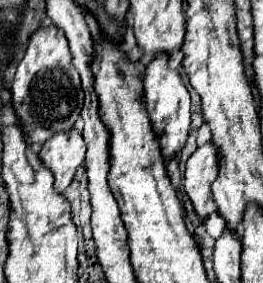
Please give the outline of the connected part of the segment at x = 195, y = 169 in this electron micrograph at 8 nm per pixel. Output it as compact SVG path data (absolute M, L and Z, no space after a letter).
M212 143L194 151L186 163L184 191L192 201L192 207L200 219L210 217L216 211L210 185L218 177L218 151Z

